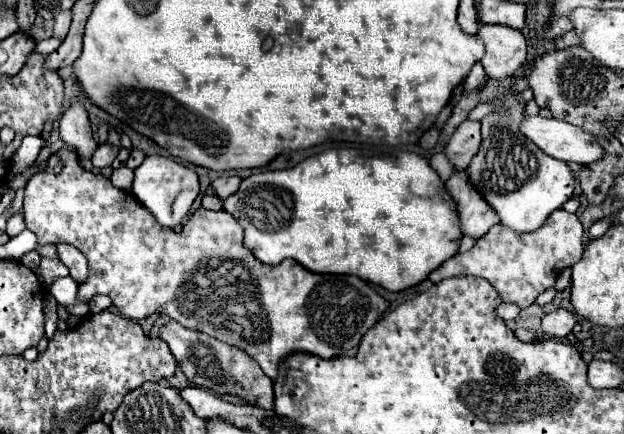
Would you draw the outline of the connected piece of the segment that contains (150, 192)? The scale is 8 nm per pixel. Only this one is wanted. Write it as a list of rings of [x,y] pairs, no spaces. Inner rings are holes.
[[[147,156],[143,164],[135,170],[135,180],[131,186],[133,196],[155,216],[155,220],[163,228],[175,228],[183,216],[187,216],[193,200],[199,194],[199,180],[197,174],[167,156]],[[179,198],[179,210],[173,210],[173,202]]]

